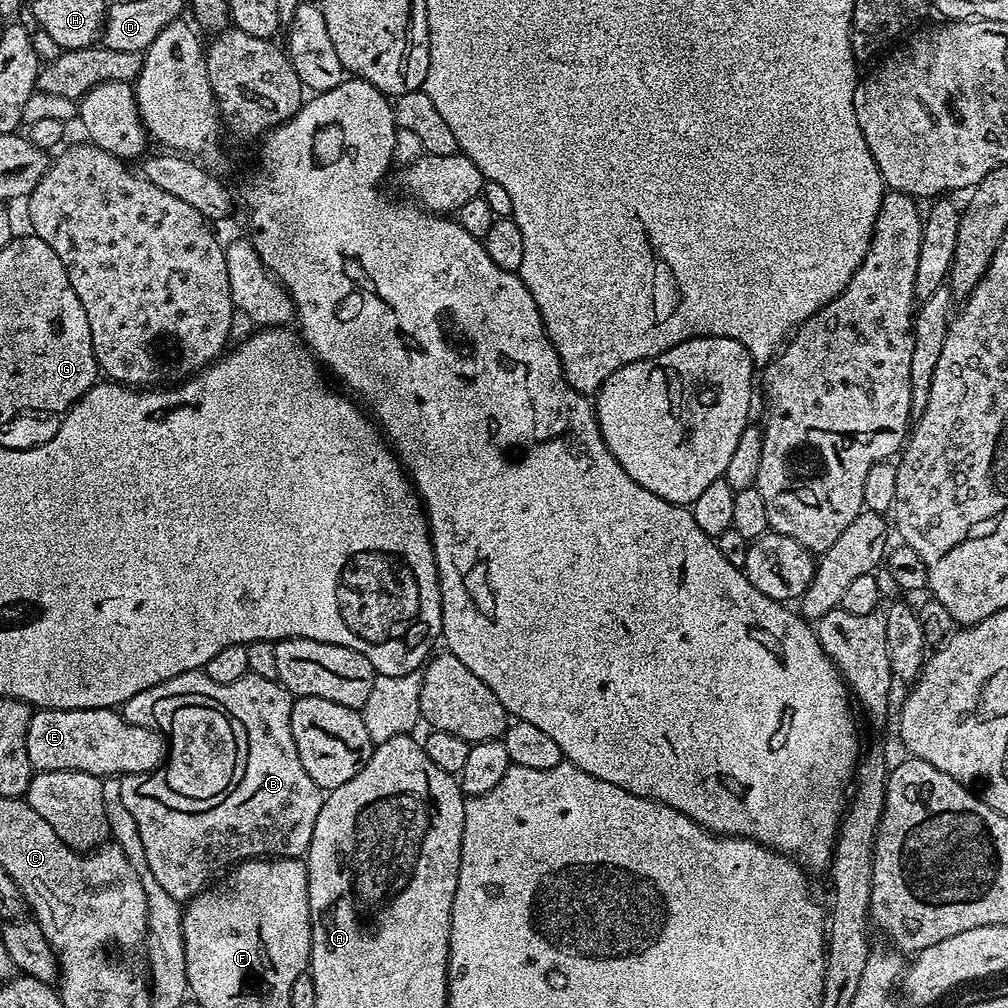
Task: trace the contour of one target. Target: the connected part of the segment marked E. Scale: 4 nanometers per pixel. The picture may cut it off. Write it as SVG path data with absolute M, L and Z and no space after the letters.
M114 708L33 711L26 730L26 754L36 772L74 770L101 778L155 772L166 759L166 741L154 728L134 726Z

